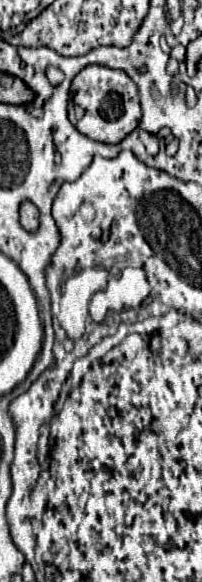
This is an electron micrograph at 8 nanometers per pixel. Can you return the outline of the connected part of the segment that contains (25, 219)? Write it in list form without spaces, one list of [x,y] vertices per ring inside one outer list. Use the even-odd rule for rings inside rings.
[[[24,200],[20,204],[20,224],[28,232],[34,232],[38,228],[38,208],[30,200]]]

